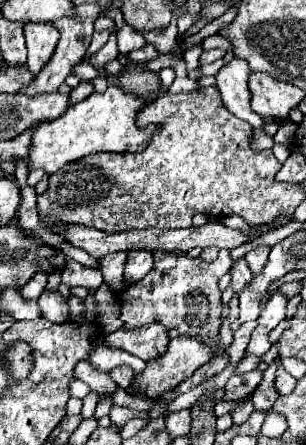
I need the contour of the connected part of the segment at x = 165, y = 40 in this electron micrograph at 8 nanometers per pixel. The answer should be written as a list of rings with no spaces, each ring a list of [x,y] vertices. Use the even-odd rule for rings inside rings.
[[[173,19],[173,23],[169,23],[169,27],[165,27],[165,31],[147,31],[145,39],[147,39],[147,43],[153,43],[159,53],[167,53],[167,51],[175,49],[177,19]]]

